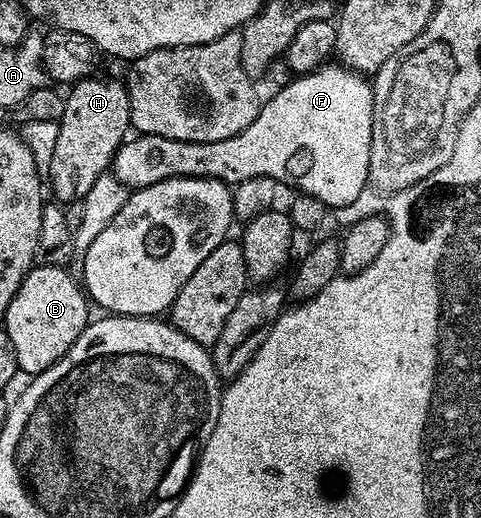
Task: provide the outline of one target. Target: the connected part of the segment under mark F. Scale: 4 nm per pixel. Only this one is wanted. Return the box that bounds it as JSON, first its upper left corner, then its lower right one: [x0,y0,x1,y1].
[111,65,373,209]

